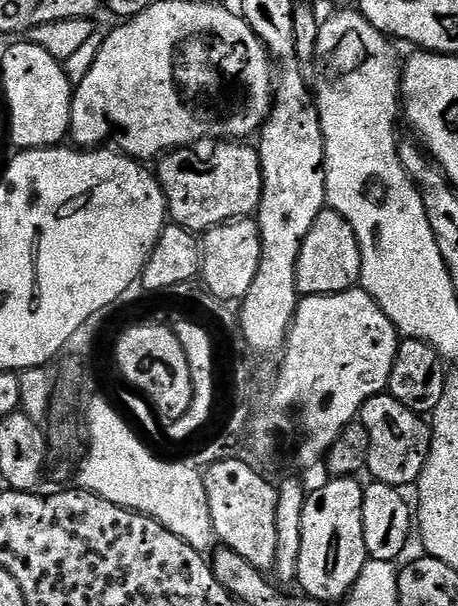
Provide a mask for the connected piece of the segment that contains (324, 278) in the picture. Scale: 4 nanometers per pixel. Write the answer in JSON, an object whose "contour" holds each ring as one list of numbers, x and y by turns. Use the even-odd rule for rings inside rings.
{"contour":[[323,209,316,217,308,237,304,237,296,269,296,285,299,296,335,295,349,291,362,278,362,258,356,233,340,213]]}

